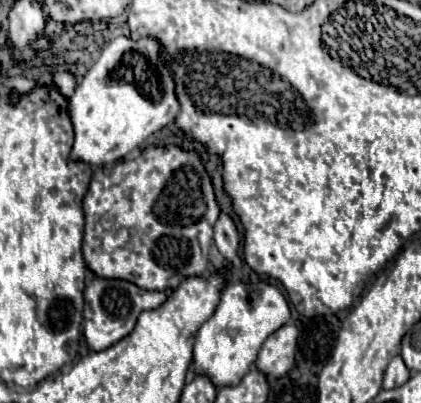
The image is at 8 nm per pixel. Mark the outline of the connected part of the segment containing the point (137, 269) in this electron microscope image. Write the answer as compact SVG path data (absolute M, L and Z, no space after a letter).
M149 146L135 160L117 162L111 168L97 168L82 207L85 217L83 256L87 268L93 270L97 278L127 280L143 290L169 292L185 278L203 276L211 266L209 252L213 248L213 226L219 218L219 206L211 178L195 152L183 152L179 146Z

